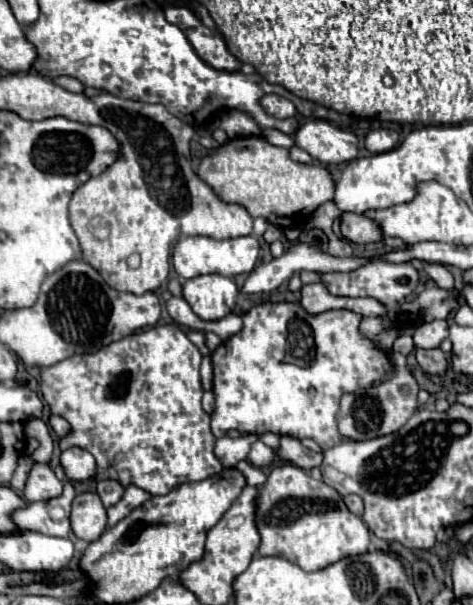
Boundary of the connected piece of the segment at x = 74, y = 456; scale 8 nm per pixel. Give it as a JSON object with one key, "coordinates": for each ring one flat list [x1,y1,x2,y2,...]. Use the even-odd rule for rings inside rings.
{"coordinates":[[79,447,63,451,60,463,66,471,66,477,72,481,84,481,96,475,96,459,88,451]]}

